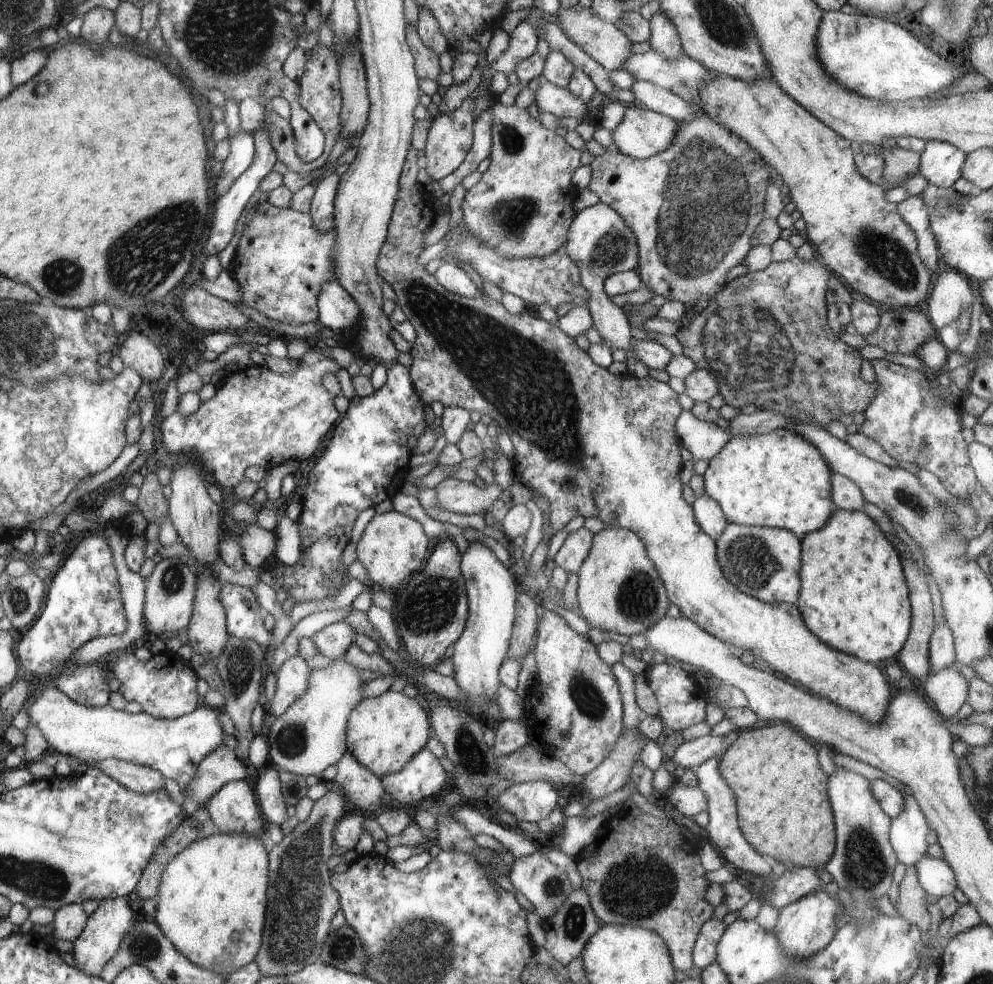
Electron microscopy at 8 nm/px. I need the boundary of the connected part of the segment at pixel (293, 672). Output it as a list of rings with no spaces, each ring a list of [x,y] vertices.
[[[299,654],[285,660],[275,672],[276,690],[266,713],[282,716],[307,691],[310,673],[311,668]]]

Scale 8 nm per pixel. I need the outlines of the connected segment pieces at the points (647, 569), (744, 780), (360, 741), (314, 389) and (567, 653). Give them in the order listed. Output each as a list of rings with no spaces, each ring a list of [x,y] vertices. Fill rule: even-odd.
[[[620,527],[593,535],[592,548],[577,575],[578,614],[590,627],[598,630],[620,633],[628,638],[638,636],[666,615],[670,605],[643,542],[637,534]]]
[[[777,722],[740,731],[738,738],[719,759],[718,772],[733,790],[740,830],[761,855],[794,867],[825,865],[835,849],[835,822],[828,796],[828,775],[818,762],[818,745],[792,725]]]
[[[388,689],[373,699],[362,699],[357,708],[349,714],[346,748],[359,763],[380,778],[400,773],[428,744],[430,723],[428,714],[422,710],[422,706],[414,697]]]
[[[310,349],[304,354],[304,356],[302,356],[300,362],[299,369],[292,375],[279,375],[274,371],[271,371],[268,367],[260,365],[256,365],[254,368],[240,368],[235,372],[226,374],[217,386],[214,398],[202,403],[200,408],[198,408],[194,414],[185,417],[176,410],[169,418],[162,419],[160,432],[162,432],[162,440],[164,446],[166,446],[166,452],[172,454],[184,454],[184,456],[195,459],[200,465],[203,465],[204,467],[207,466],[207,472],[210,472],[210,474],[214,476],[214,480],[216,480],[216,484],[219,488],[232,488],[233,486],[236,486],[242,479],[244,479],[244,473],[248,467],[260,467],[264,468],[264,470],[268,470],[271,466],[281,465],[286,461],[304,462],[304,460],[312,458],[314,452],[320,448],[322,440],[326,438],[326,432],[330,432],[330,430],[334,428],[334,424],[338,422],[338,418],[340,418],[340,414],[336,412],[336,407],[334,406],[334,402],[332,402],[335,396],[332,396],[330,392],[326,392],[326,388],[322,388],[320,380],[322,380],[324,374],[328,374],[328,372],[336,374],[342,368],[340,368],[338,364],[332,362],[332,360],[329,360],[328,356],[324,355],[319,349]]]
[[[549,610],[540,614],[536,634],[537,643],[533,650],[538,671],[523,698],[522,721],[530,726],[530,720],[534,717],[534,722],[540,725],[538,738],[543,750],[563,762],[574,774],[585,777],[602,764],[623,732],[622,694],[618,682],[611,667],[598,655],[596,645],[572,630],[559,614]]]

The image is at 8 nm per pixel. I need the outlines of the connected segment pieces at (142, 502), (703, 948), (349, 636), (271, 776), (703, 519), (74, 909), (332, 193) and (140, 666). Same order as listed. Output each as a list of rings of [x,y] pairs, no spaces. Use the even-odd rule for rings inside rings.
[[[148,473],[145,476],[137,501],[137,510],[142,512],[147,524],[158,524],[161,528],[162,522],[166,520],[169,511],[168,492],[158,481],[156,473]]]
[[[708,919],[699,930],[695,945],[693,946],[693,966],[706,968],[715,962],[717,944],[724,934],[726,925],[722,920]]]
[[[346,621],[334,623],[314,634],[311,638],[319,653],[332,661],[343,658],[350,646],[354,644],[357,631]]]
[[[268,768],[256,777],[254,790],[257,790],[258,802],[262,801],[263,813],[268,821],[281,826],[289,816],[279,772],[275,768]]]
[[[704,494],[691,502],[692,510],[698,526],[710,538],[716,540],[727,523],[726,515],[720,505],[710,496]]]
[[[74,903],[63,906],[55,911],[52,935],[61,941],[74,942],[84,930],[88,917],[82,905]]]
[[[337,173],[326,176],[315,187],[315,195],[311,202],[309,214],[313,217],[319,233],[326,233],[333,228],[335,198],[340,176]]]
[[[125,650],[110,655],[112,657],[110,663],[110,674],[121,682],[119,691],[122,692],[122,696],[124,696],[127,701],[134,700],[138,702],[138,704],[141,704],[145,713],[148,713],[150,716],[157,719],[175,719],[178,717],[184,717],[198,708],[199,696],[196,696],[196,674],[194,674],[194,670],[192,670],[192,668],[184,668],[182,662],[178,662],[178,660],[176,660],[174,664],[168,662],[168,666],[170,666],[168,670],[160,668],[160,664],[156,664],[156,657],[158,657],[158,662],[160,662],[160,657],[164,657],[166,653],[171,652],[165,650],[161,654],[152,655],[146,662],[136,659],[135,654],[128,655]]]

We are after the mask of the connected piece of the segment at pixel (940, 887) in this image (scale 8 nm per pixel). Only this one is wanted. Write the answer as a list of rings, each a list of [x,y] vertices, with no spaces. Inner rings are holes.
[[[924,855],[916,864],[920,886],[932,896],[942,898],[952,895],[957,888],[954,871],[944,860]]]

